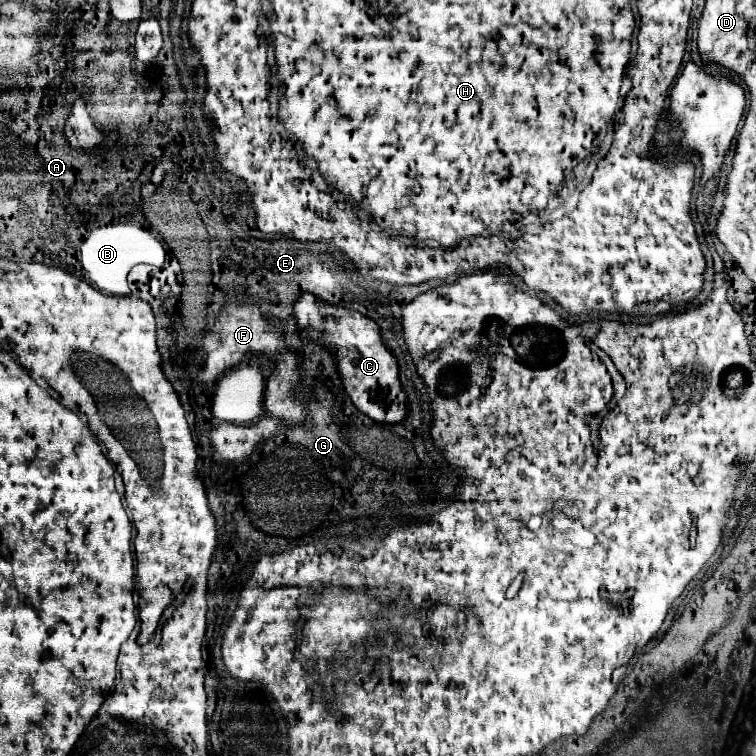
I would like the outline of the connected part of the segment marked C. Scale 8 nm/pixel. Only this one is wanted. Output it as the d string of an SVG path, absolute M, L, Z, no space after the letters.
M303 294L297 300L293 314L297 316L297 322L303 328L303 336L321 340L323 346L329 346L337 352L343 386L351 396L353 404L363 414L367 414L375 422L387 424L399 424L407 420L409 406L407 394L399 382L397 358L383 342L381 328L371 318L353 310L335 308L325 302L319 302L313 294Z

